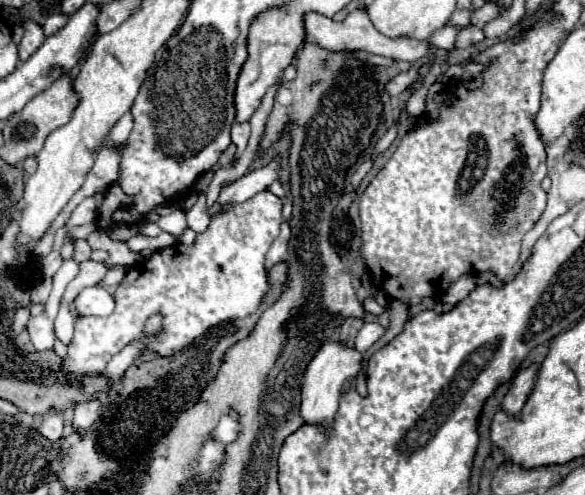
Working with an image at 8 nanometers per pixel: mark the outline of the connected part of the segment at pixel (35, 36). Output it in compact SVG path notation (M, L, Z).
M36 22L24 24L24 36L22 36L22 42L20 42L20 46L18 46L20 60L22 60L22 62L28 60L28 58L40 48L40 44L42 44L44 38L46 38L46 36L44 36L42 28L40 28Z

